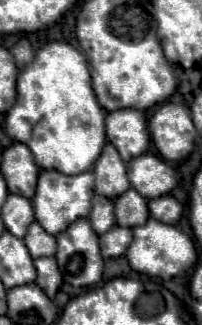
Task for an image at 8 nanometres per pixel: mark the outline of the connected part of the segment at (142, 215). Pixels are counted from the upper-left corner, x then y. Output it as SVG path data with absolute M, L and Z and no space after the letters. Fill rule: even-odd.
M130 188L126 194L118 196L118 198L114 200L114 206L116 206L118 226L134 228L134 226L144 224L144 222L150 218L146 198L140 196L134 188Z

